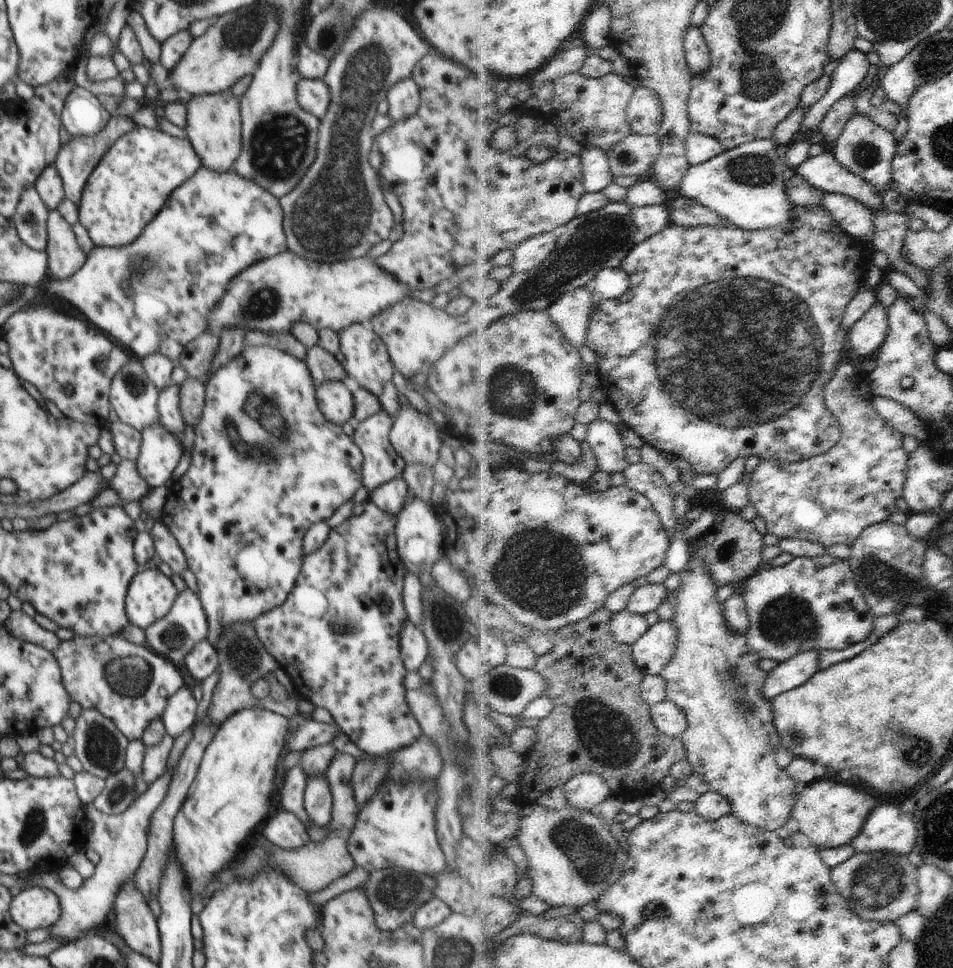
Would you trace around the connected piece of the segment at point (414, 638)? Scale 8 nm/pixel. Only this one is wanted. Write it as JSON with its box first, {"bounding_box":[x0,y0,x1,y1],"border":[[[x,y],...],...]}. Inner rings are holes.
{"bounding_box":[400,622,428,672],"border":[[[410,622],[400,630],[400,656],[407,672],[416,672],[428,658],[428,642],[424,633]]]}

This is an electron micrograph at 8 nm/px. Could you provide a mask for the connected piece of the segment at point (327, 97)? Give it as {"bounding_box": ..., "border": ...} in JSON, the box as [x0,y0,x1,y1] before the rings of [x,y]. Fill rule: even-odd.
{"bounding_box":[296,77,331,119],"border":[[[301,77],[296,84],[296,100],[300,108],[321,119],[331,102],[331,92],[324,79]]]}

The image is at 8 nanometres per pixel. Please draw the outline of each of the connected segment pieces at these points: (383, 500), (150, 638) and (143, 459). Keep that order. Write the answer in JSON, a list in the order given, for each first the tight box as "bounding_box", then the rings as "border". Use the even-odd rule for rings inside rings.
[{"bounding_box":[368,477,409,515],"border":[[[398,477],[371,491],[368,500],[374,502],[380,510],[396,515],[406,506],[406,498],[409,495],[406,481],[403,477]]]},{"bounding_box":[144,589,208,663],"border":[[[187,589],[178,593],[174,604],[172,604],[172,610],[164,618],[160,618],[152,626],[145,628],[144,634],[146,634],[147,646],[151,650],[175,663],[184,661],[184,658],[192,652],[192,648],[198,642],[207,640],[208,631],[208,620],[200,598]]]},{"bounding_box":[136,422,184,489],"border":[[[162,422],[145,428],[141,436],[142,444],[136,459],[136,468],[151,489],[158,488],[171,478],[184,454],[183,446],[181,440],[162,426]]]}]

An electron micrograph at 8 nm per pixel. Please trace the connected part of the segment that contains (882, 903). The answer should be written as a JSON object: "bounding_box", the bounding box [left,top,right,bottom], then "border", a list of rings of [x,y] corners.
{"bounding_box":[833,851,920,923],"border":[[[875,851],[859,853],[846,863],[833,870],[833,880],[839,892],[848,900],[848,905],[863,920],[882,923],[896,923],[904,916],[919,908],[920,884],[918,867],[912,864],[908,856],[895,851]]]}

